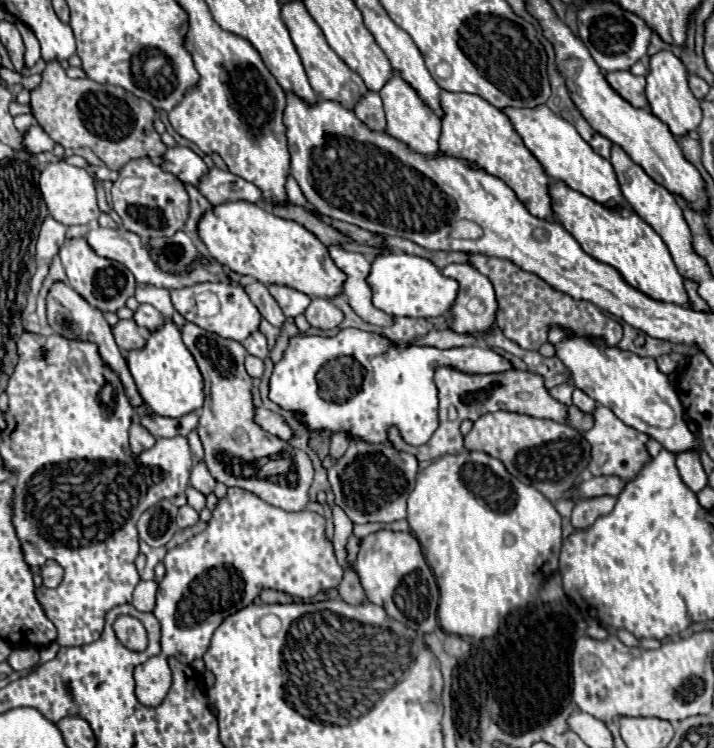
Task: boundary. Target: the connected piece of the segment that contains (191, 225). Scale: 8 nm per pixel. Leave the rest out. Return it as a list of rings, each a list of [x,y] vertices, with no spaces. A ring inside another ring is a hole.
[[[186,184],[186,192],[188,192],[188,196],[190,196],[190,218],[188,218],[188,222],[186,222],[186,232],[196,232],[196,224],[198,224],[198,220],[200,220],[200,216],[208,210],[208,208],[212,208],[212,204],[198,192],[198,188],[196,186],[192,186],[192,184]]]

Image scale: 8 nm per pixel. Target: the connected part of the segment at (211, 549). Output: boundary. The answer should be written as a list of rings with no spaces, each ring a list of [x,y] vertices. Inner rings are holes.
[[[228,488],[226,496],[220,498],[212,510],[212,518],[206,530],[168,550],[164,566],[166,576],[158,584],[154,616],[162,626],[162,654],[174,656],[184,664],[192,664],[194,660],[202,658],[210,648],[214,630],[230,614],[250,606],[262,590],[272,588],[306,600],[320,590],[338,588],[344,576],[344,570],[336,562],[332,542],[326,538],[326,520],[320,514],[310,510],[292,514],[264,502],[256,494],[242,488]]]

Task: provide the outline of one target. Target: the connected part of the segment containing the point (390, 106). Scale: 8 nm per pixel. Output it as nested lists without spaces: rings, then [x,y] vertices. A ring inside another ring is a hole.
[[[394,72],[392,80],[380,90],[380,98],[384,102],[384,110],[386,110],[386,120],[388,120],[388,134],[400,142],[404,142],[412,152],[416,154],[424,154],[424,156],[438,156],[440,152],[440,118],[436,118],[436,114],[432,114],[424,102],[420,102],[420,98],[416,98],[416,92]]]

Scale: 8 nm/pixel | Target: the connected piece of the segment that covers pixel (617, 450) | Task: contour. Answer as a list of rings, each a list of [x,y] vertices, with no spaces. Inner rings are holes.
[[[596,406],[594,410],[594,428],[588,430],[588,444],[590,444],[590,464],[588,470],[592,476],[618,476],[622,480],[632,478],[632,474],[640,472],[640,466],[648,462],[650,454],[646,452],[648,436],[626,426],[620,418],[614,416],[612,410],[606,406]]]

